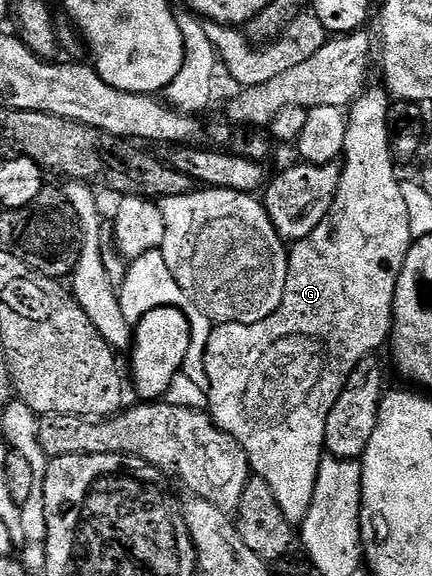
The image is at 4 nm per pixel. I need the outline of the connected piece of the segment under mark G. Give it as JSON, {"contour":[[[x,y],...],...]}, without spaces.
{"contour":[[[373,86],[366,87],[365,91],[349,105],[347,109],[347,119],[349,125],[347,126],[347,138],[345,139],[345,151],[343,153],[343,163],[341,164],[341,177],[339,178],[339,186],[337,187],[337,193],[333,199],[333,205],[331,210],[327,214],[327,218],[323,218],[323,222],[319,222],[319,226],[315,226],[315,230],[307,238],[296,241],[288,249],[289,253],[289,269],[287,270],[287,286],[285,287],[285,293],[283,294],[283,302],[275,310],[275,314],[271,314],[267,318],[263,318],[263,322],[255,322],[254,324],[219,324],[214,327],[211,335],[204,337],[203,344],[205,344],[205,380],[207,385],[207,391],[209,394],[209,406],[208,413],[213,417],[213,420],[220,426],[227,434],[231,434],[235,438],[235,442],[239,442],[239,446],[243,446],[243,450],[247,454],[249,459],[249,467],[252,475],[263,478],[263,482],[267,482],[267,486],[271,486],[271,494],[275,494],[275,502],[279,502],[279,510],[283,510],[283,514],[287,514],[287,518],[295,526],[300,526],[302,522],[307,518],[307,510],[311,510],[311,498],[315,498],[315,482],[317,481],[317,475],[319,474],[319,466],[323,459],[323,453],[325,452],[325,431],[327,430],[327,414],[331,414],[331,406],[335,406],[335,402],[339,398],[339,394],[343,394],[343,390],[347,386],[347,378],[351,378],[351,374],[355,370],[355,366],[359,366],[359,362],[370,359],[381,347],[386,347],[387,341],[390,339],[391,331],[393,329],[393,302],[395,300],[395,286],[397,285],[397,279],[399,274],[403,270],[403,262],[407,258],[409,249],[413,247],[413,235],[411,234],[411,218],[407,218],[407,202],[403,202],[403,190],[401,189],[402,181],[397,180],[398,169],[395,167],[395,161],[393,158],[393,151],[389,148],[389,137],[391,135],[391,115],[389,116],[389,104],[391,105],[391,97],[384,87]]]}

